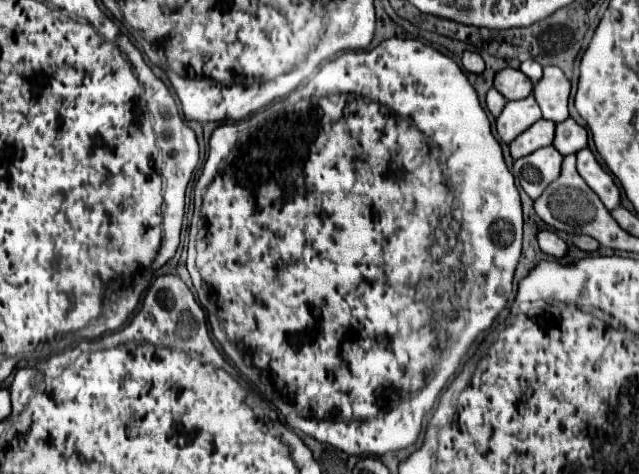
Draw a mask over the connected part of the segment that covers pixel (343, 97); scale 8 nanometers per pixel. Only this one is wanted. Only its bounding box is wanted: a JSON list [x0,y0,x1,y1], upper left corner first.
[187,38,523,456]

